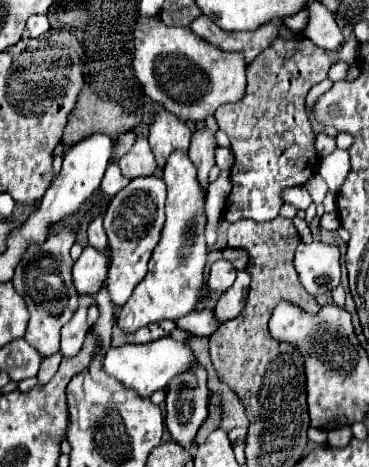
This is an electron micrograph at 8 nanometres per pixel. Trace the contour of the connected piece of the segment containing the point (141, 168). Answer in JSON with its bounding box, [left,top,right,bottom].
[119,137,159,179]

